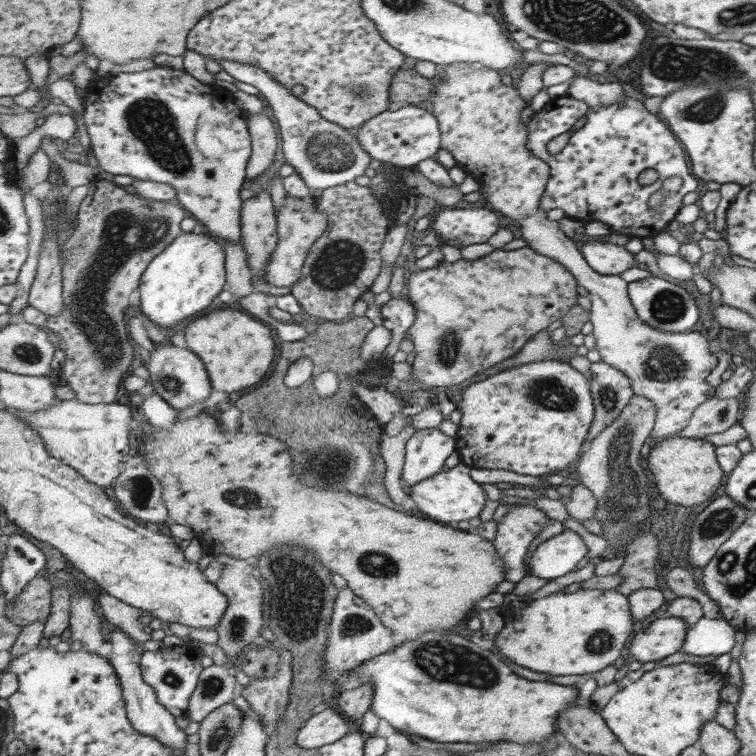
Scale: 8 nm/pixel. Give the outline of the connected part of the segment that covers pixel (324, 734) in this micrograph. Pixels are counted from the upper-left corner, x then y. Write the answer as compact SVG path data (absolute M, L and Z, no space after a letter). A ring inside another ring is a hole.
M325 709L309 718L297 735L298 742L306 749L320 749L347 736L351 730L349 719L340 710Z

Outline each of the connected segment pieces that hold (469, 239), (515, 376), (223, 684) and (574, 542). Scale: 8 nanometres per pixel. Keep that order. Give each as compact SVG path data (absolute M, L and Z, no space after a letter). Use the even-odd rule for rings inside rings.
M483 204L457 209L443 209L430 225L445 244L465 248L489 242L501 228L501 213Z
M558 360L532 362L473 383L464 390L459 407L462 418L455 436L456 453L463 463L474 468L498 468L536 477L561 472L576 464L596 417L589 378Z
M226 664L204 668L200 674L199 688L190 700L188 718L191 721L201 722L209 713L232 702L235 688L237 680Z
M570 529L542 542L532 553L531 574L552 581L575 570L589 556L589 546L581 534Z

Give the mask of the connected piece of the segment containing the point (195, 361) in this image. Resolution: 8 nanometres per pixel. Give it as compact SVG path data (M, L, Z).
M155 338L151 339L154 346L151 350L151 360L147 362L146 367L149 371L149 382L156 388L157 394L160 394L178 411L187 410L191 406L194 409L202 408L200 404L209 400L214 389L205 362L189 348L177 347L176 344L159 344L157 346Z

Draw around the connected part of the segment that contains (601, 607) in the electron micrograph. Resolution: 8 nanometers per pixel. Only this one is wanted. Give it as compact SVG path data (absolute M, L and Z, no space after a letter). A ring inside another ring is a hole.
M563 588L547 597L531 600L527 612L527 622L525 614L515 612L496 635L495 644L515 664L553 676L591 676L611 666L619 660L638 628L629 596L615 589L579 589L567 593Z

